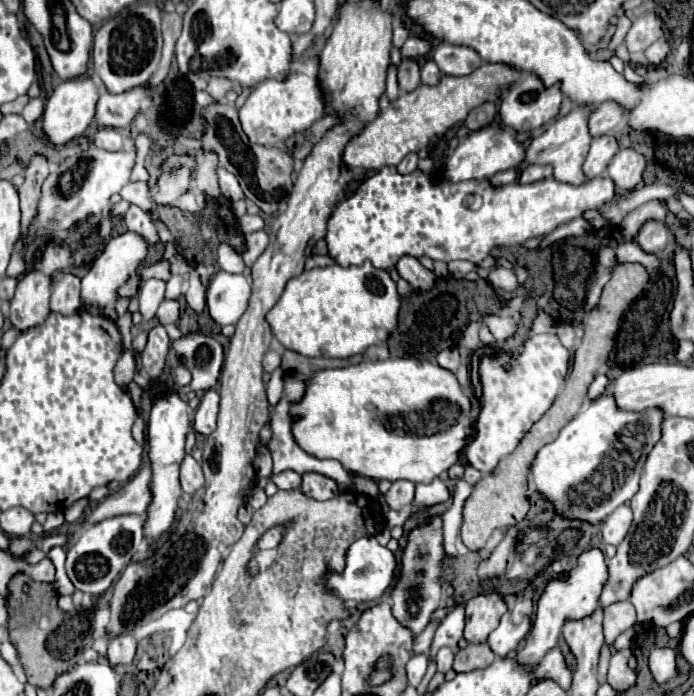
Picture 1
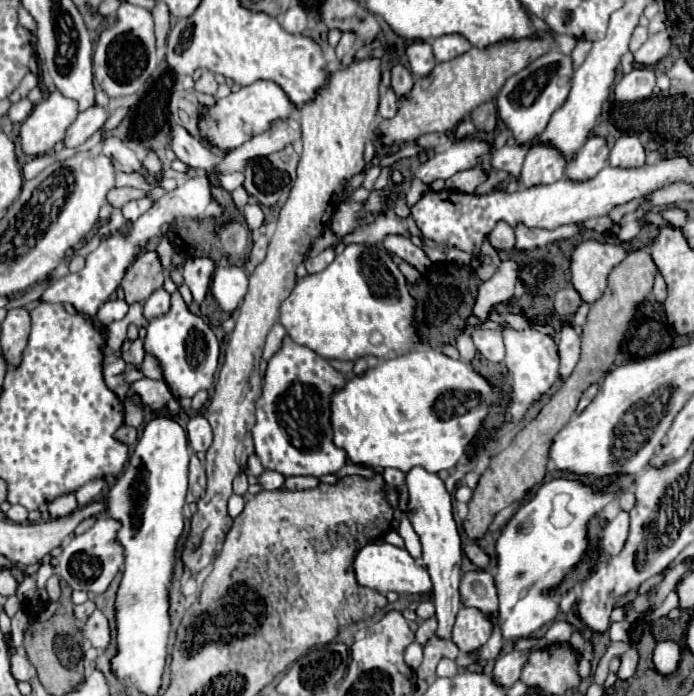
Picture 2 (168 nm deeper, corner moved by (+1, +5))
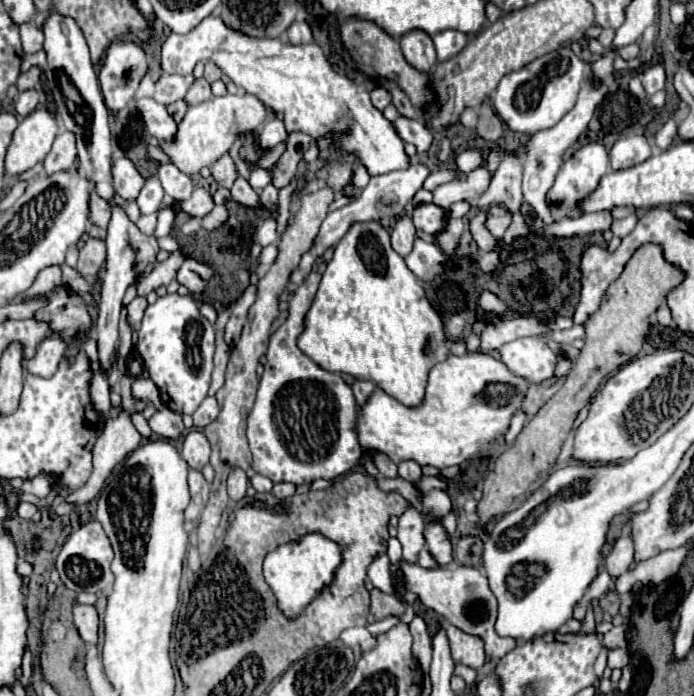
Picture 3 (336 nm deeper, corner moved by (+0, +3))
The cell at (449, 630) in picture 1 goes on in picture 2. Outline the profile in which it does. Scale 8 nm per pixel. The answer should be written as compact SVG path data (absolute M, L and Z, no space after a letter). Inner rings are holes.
M426 619L426 621L422 621L420 627L418 627L418 631L416 631L416 641L418 641L418 643L424 643L430 635L436 633L436 629L438 629L436 619Z

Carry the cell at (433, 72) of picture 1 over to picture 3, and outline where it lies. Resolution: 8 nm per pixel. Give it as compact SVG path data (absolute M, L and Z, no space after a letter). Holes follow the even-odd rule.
M413 29L401 37L401 51L407 63L419 71L429 71L437 63L433 41L421 29Z

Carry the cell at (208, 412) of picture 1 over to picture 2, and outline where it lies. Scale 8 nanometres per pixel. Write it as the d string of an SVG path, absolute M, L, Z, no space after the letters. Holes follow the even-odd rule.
M198 413L194 415L188 425L186 425L186 433L188 433L188 441L190 441L190 447L194 451L206 451L212 443L212 427L208 423L208 419Z

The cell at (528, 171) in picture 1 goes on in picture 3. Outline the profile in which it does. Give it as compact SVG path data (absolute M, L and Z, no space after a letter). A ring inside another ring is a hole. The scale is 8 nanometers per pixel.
M589 69L587 77L585 77L585 85L579 91L575 107L569 113L565 113L565 117L557 125L549 127L549 129L543 129L541 133L535 133L531 137L531 141L529 141L529 145L527 145L527 157L525 157L525 163L523 163L523 167L525 167L525 171L523 171L523 197L525 197L527 203L533 205L533 209L537 211L537 215L541 217L543 223L553 223L553 215L549 213L549 207L545 203L545 195L547 195L549 187L553 185L557 171L561 169L563 153L587 129L587 125L589 125L589 121L593 117L593 111L603 101L605 93L607 93L607 85L603 81L593 81L593 73Z

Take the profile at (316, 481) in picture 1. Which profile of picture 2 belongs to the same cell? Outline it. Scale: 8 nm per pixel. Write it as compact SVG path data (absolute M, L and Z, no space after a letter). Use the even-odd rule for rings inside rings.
M286 477L284 487L290 491L300 491L300 489L314 489L318 487L320 481L316 477Z

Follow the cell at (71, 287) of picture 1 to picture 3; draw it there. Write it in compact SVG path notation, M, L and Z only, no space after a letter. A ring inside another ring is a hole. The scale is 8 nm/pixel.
M91 237L79 251L77 271L81 271L83 275L97 275L103 261L105 261L105 243L101 239Z

